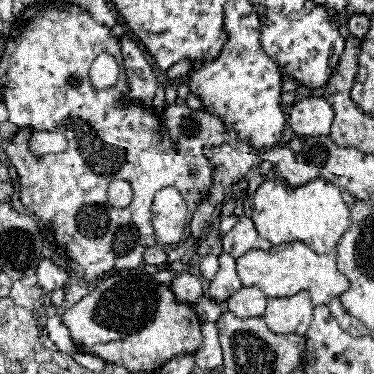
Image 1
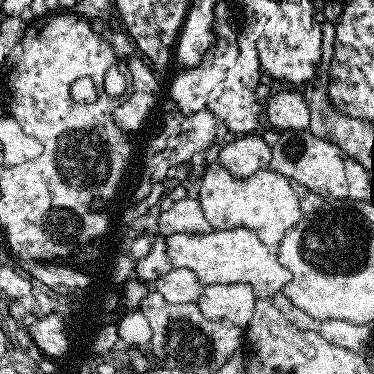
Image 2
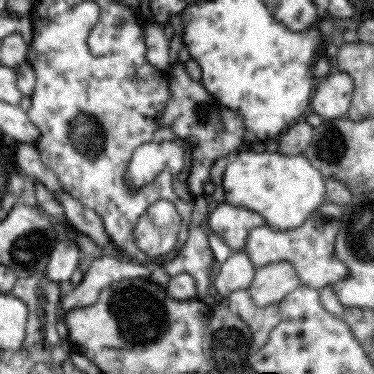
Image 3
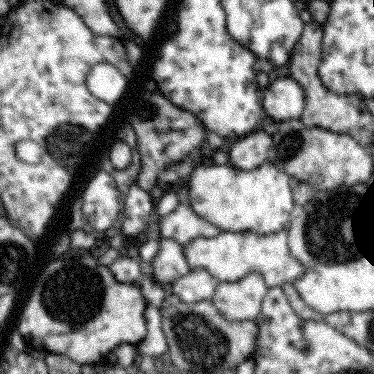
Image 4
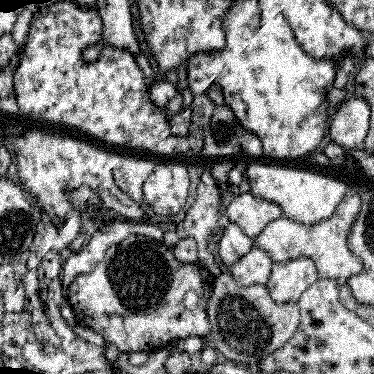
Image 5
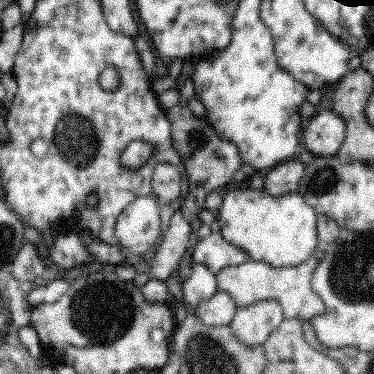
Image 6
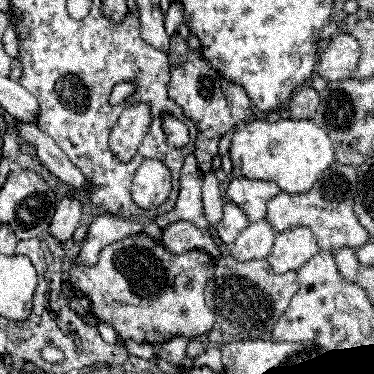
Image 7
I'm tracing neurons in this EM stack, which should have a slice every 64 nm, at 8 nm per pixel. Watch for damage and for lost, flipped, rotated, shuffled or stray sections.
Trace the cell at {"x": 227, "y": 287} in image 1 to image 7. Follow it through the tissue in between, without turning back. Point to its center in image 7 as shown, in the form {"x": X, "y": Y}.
{"x": 235, "y": 222}

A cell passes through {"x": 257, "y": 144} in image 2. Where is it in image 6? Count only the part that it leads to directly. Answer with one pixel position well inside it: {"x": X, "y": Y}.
{"x": 285, "y": 178}

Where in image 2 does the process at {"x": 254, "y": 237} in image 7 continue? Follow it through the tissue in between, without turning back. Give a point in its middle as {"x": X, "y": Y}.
{"x": 179, "y": 287}

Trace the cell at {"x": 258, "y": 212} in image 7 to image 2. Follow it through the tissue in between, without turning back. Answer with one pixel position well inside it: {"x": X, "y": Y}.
{"x": 187, "y": 217}

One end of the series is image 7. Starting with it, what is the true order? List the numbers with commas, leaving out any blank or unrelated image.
7, 3, 5, 6, 4, 1, 2

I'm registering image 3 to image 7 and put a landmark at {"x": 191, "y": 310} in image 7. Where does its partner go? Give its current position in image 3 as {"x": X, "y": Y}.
{"x": 185, "y": 357}

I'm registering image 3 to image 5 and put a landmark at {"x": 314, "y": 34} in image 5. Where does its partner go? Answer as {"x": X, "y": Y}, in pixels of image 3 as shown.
{"x": 290, "y": 16}

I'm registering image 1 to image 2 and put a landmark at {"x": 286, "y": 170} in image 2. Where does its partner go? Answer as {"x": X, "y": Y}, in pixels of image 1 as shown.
{"x": 334, "y": 179}

